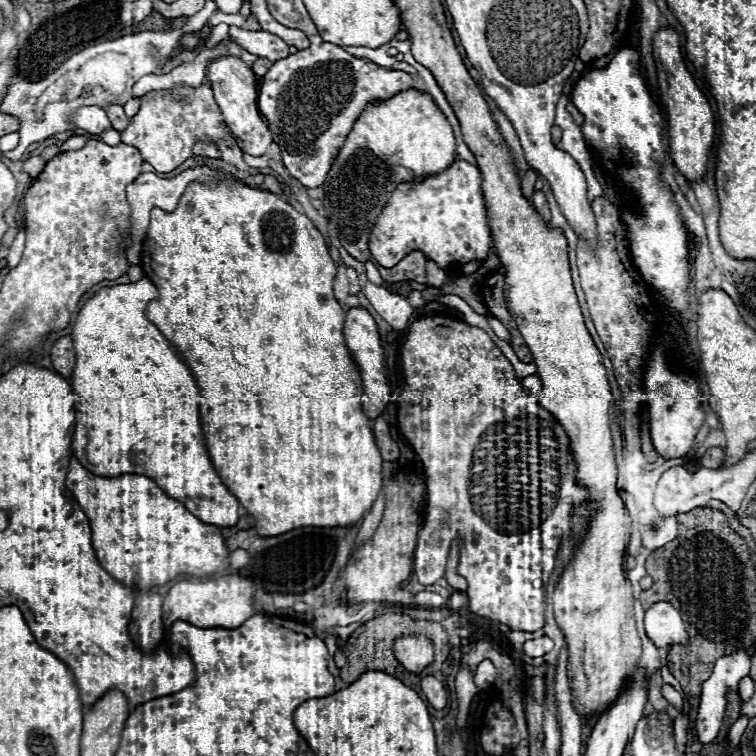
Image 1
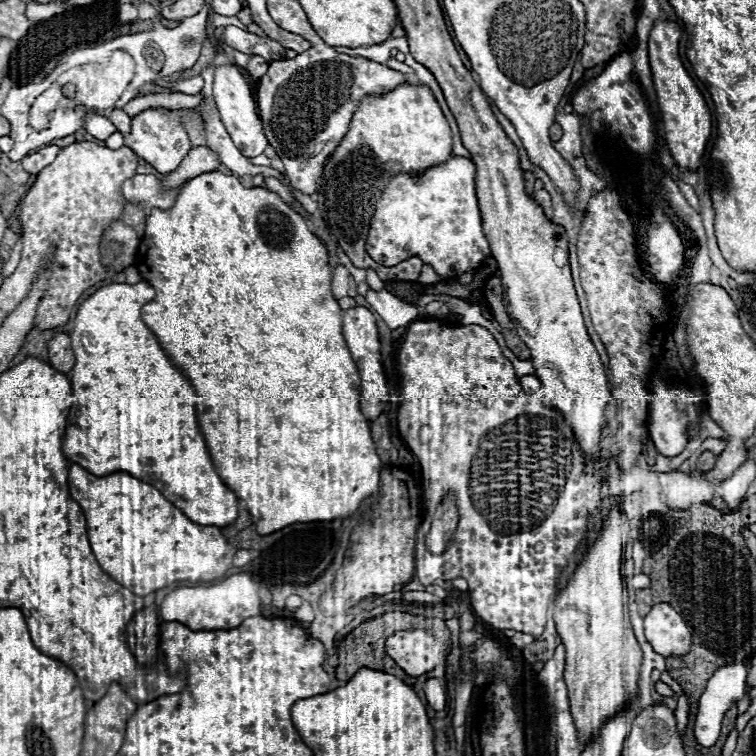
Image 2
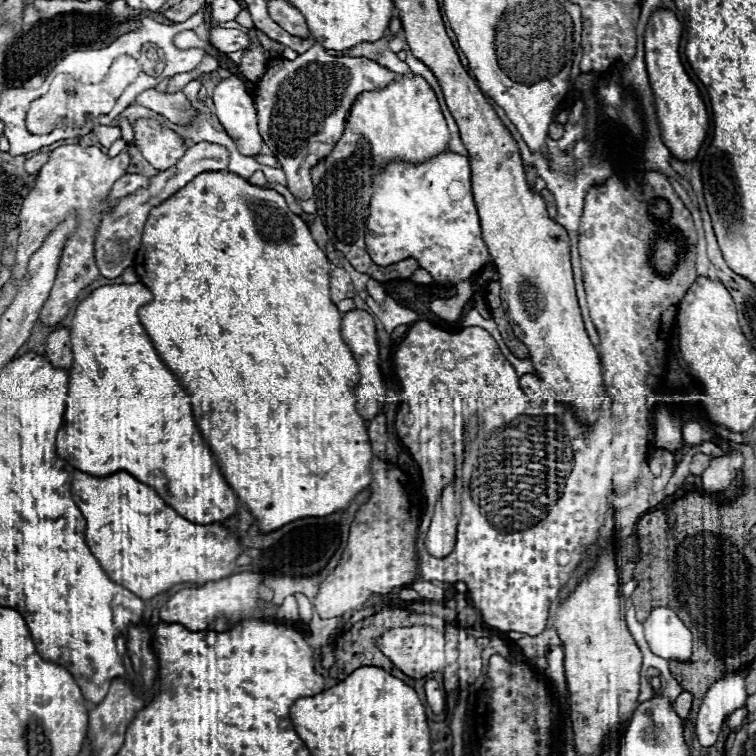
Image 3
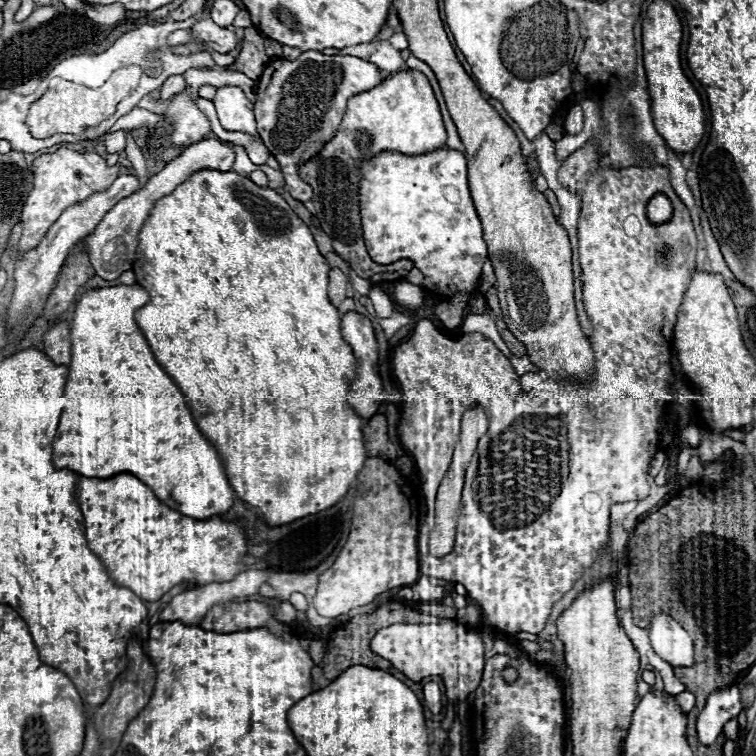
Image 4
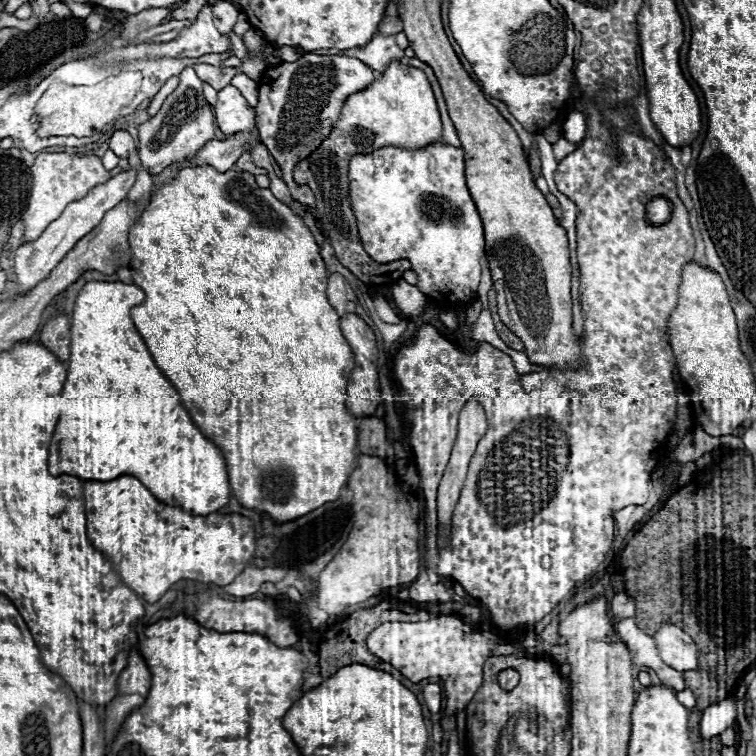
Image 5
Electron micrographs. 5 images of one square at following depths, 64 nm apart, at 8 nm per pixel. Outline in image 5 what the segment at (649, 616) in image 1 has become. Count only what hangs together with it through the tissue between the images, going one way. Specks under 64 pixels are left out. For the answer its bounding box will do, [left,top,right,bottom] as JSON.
[654,624,698,672]

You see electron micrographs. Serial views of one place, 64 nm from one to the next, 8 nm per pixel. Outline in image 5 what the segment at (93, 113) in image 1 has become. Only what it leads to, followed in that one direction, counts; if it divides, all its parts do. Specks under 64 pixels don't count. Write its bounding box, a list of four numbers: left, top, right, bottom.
[110,130,136,158]

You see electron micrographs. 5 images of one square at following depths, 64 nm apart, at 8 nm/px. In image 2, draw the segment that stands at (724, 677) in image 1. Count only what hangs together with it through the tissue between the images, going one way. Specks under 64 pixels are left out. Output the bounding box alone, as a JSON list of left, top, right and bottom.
[694,662,746,746]

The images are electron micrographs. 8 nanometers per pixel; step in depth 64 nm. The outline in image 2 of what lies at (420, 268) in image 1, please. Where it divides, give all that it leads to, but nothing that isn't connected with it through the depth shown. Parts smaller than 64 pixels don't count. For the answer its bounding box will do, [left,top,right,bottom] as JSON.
[318,84,452,282]

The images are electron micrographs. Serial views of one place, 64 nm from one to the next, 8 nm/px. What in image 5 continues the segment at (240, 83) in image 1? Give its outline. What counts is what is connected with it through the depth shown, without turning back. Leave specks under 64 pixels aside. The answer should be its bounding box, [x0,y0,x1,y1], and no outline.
[214,86,254,134]

